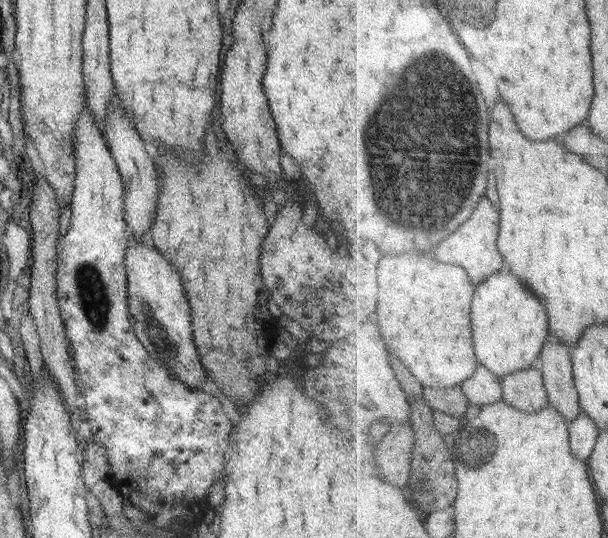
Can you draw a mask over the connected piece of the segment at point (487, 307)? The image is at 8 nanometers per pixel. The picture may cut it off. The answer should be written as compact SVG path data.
M508 268L477 286L473 326L476 331L475 350L480 357L480 364L489 367L501 379L517 371L533 368L533 363L542 358L542 351L553 336L546 304L531 286L527 286Z

